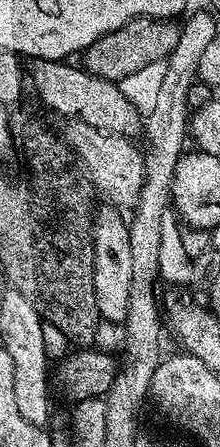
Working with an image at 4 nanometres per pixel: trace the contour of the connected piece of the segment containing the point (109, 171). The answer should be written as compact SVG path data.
M76 119L70 120L68 144L74 154L79 158L80 164L84 166L89 174L93 188L98 194L106 197L110 206L122 211L132 210L143 190L144 159L145 154L141 149L137 150L132 145L128 136L119 133L104 133L102 129L91 127L87 123Z

